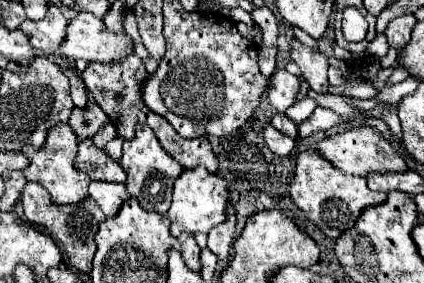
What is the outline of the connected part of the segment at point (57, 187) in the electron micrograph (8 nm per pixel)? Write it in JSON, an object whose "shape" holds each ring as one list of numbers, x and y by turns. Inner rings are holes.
{"shape":[[69,125,55,127,55,131,51,131,51,135,47,135,47,143,43,145,43,151,35,151,33,147,23,147,23,155,27,155,27,159,29,159,29,167,27,167,27,171,23,171,25,179,41,183,49,191,51,203,77,205,89,195,87,185,91,179,87,175,83,175,81,171,75,171,75,167,73,167,73,161,77,155,77,137]]}

